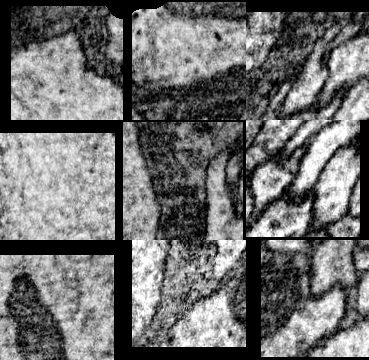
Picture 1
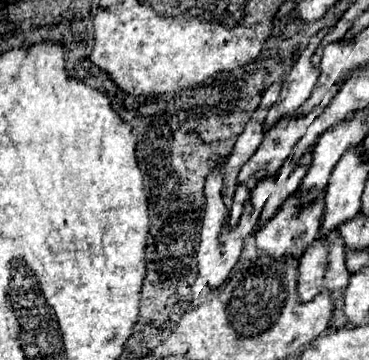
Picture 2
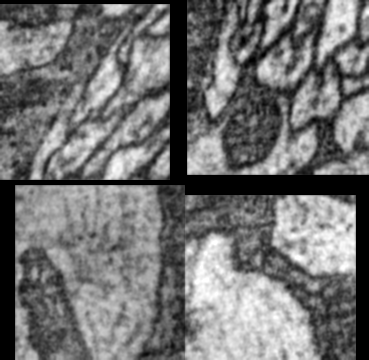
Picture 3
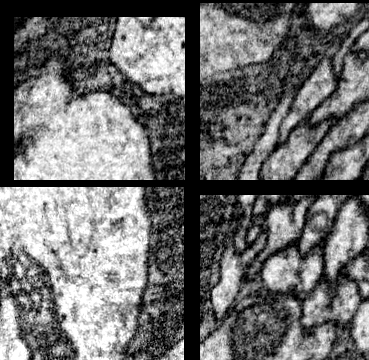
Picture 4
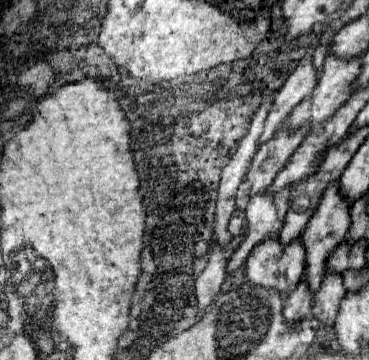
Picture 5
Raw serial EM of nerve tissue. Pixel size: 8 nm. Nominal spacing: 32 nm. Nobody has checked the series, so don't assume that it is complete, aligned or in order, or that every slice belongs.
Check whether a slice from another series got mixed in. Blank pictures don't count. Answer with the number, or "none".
none

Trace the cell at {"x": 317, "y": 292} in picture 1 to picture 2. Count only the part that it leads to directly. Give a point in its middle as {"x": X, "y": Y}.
{"x": 324, "y": 269}

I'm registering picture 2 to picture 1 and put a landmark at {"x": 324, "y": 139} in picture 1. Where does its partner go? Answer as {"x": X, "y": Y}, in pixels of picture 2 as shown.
{"x": 338, "y": 132}

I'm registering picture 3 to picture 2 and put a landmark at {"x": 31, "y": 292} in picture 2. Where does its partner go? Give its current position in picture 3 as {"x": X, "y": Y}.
{"x": 49, "y": 289}

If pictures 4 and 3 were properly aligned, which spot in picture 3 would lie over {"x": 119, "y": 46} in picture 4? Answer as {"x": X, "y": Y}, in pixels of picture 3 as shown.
{"x": 280, "y": 228}

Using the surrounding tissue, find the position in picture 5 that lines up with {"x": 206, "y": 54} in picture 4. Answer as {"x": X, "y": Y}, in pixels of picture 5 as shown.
{"x": 192, "y": 52}

